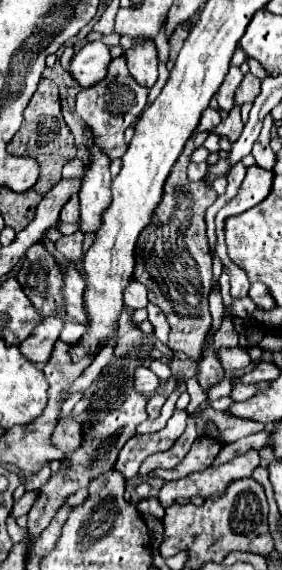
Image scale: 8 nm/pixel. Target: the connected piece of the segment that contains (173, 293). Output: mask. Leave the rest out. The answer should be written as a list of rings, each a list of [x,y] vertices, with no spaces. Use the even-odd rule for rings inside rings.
[[[182,156],[176,160],[168,180],[164,182],[164,196],[152,212],[150,224],[140,232],[136,242],[136,266],[132,280],[148,288],[148,300],[156,304],[170,322],[170,350],[182,350],[192,358],[200,360],[206,334],[210,330],[210,278],[212,278],[212,256],[206,238],[204,212],[214,204],[218,194],[214,188],[200,182],[180,182]]]

